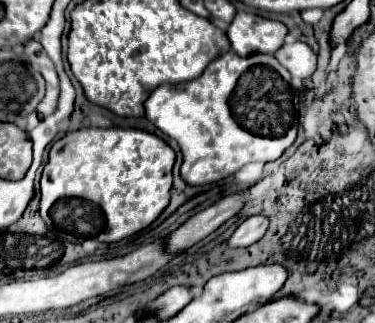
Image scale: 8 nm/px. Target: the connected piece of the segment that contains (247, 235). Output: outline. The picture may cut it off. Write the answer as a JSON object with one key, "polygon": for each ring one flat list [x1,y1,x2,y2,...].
{"polygon":[[250,216,246,218,236,230,234,234,228,238,228,246,230,248,242,248,242,246,250,246,256,240,260,240,260,236,264,236,268,228,268,218,264,216]]}

